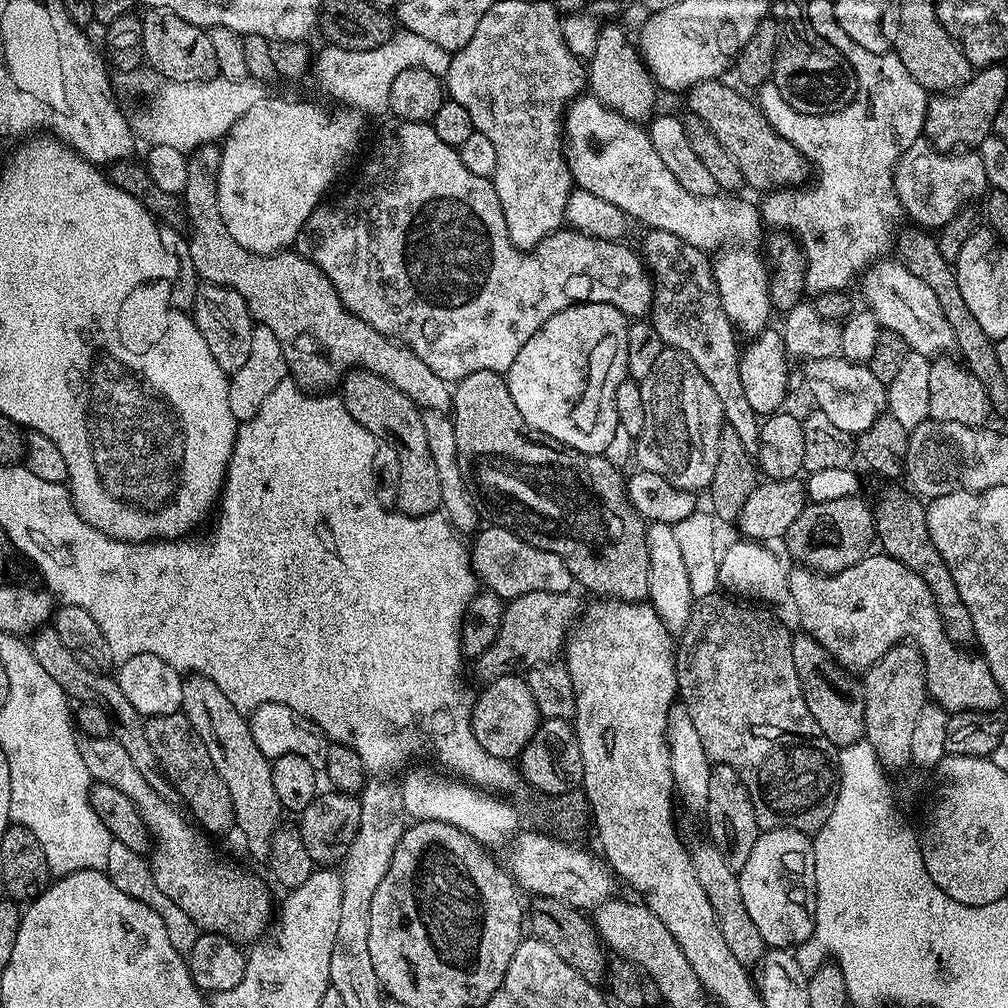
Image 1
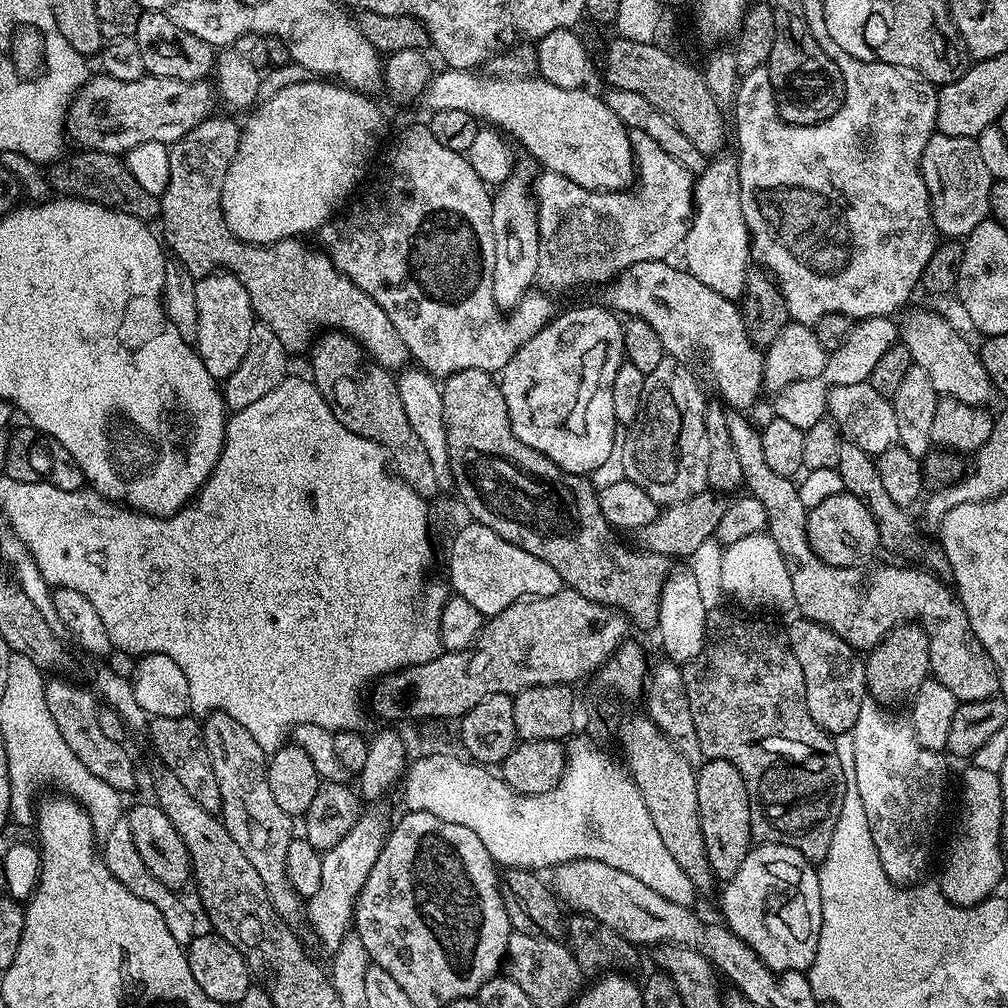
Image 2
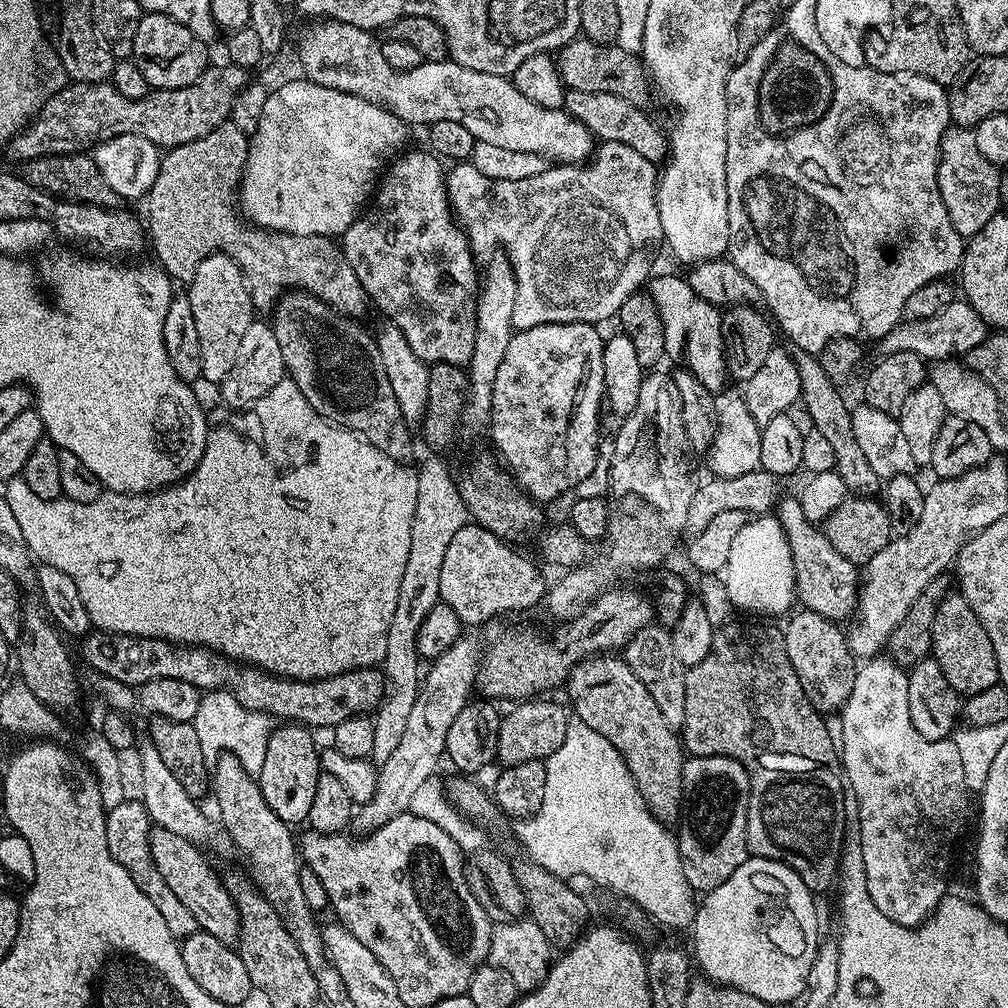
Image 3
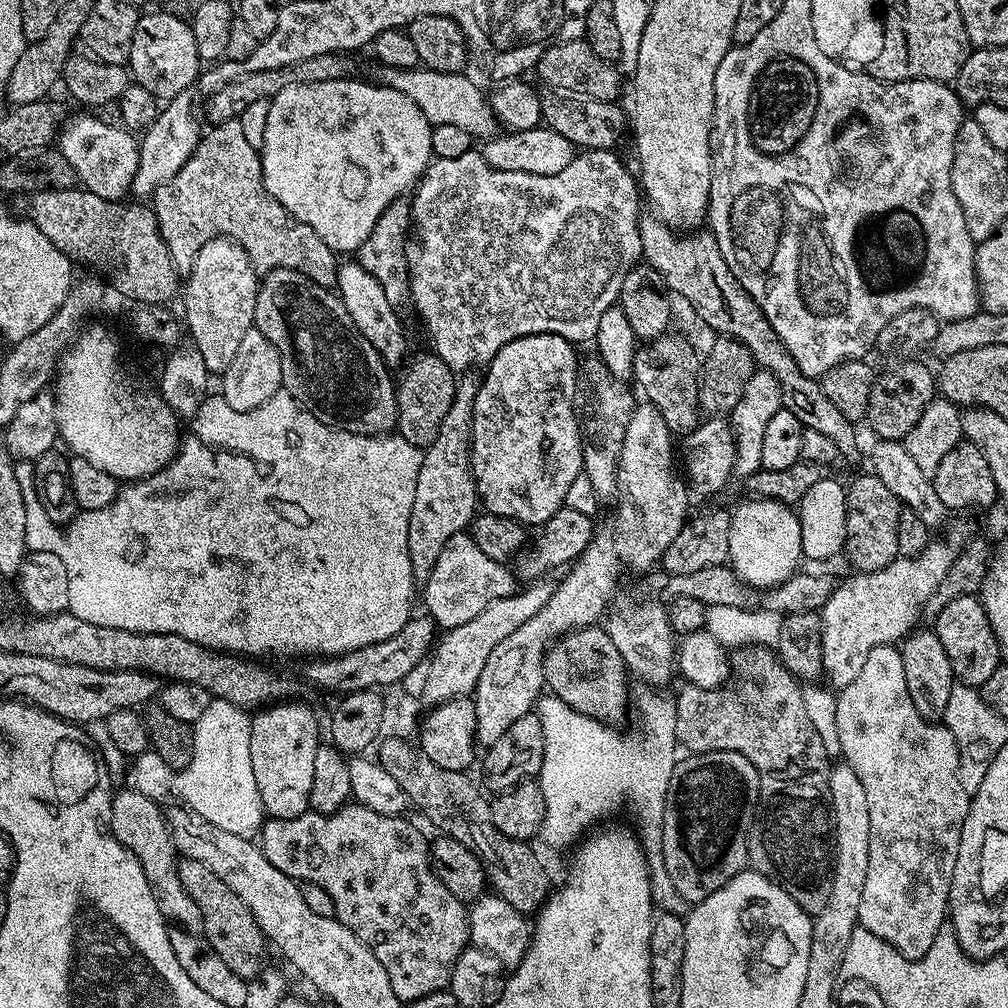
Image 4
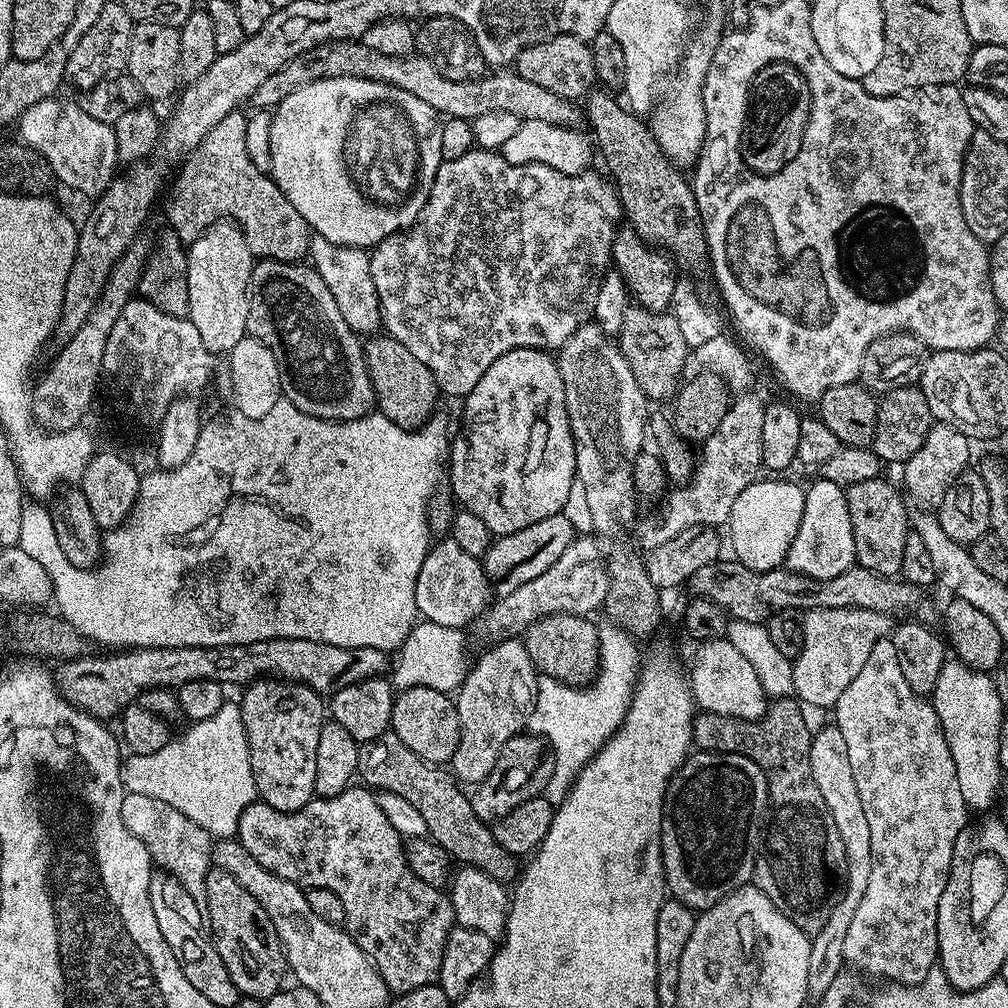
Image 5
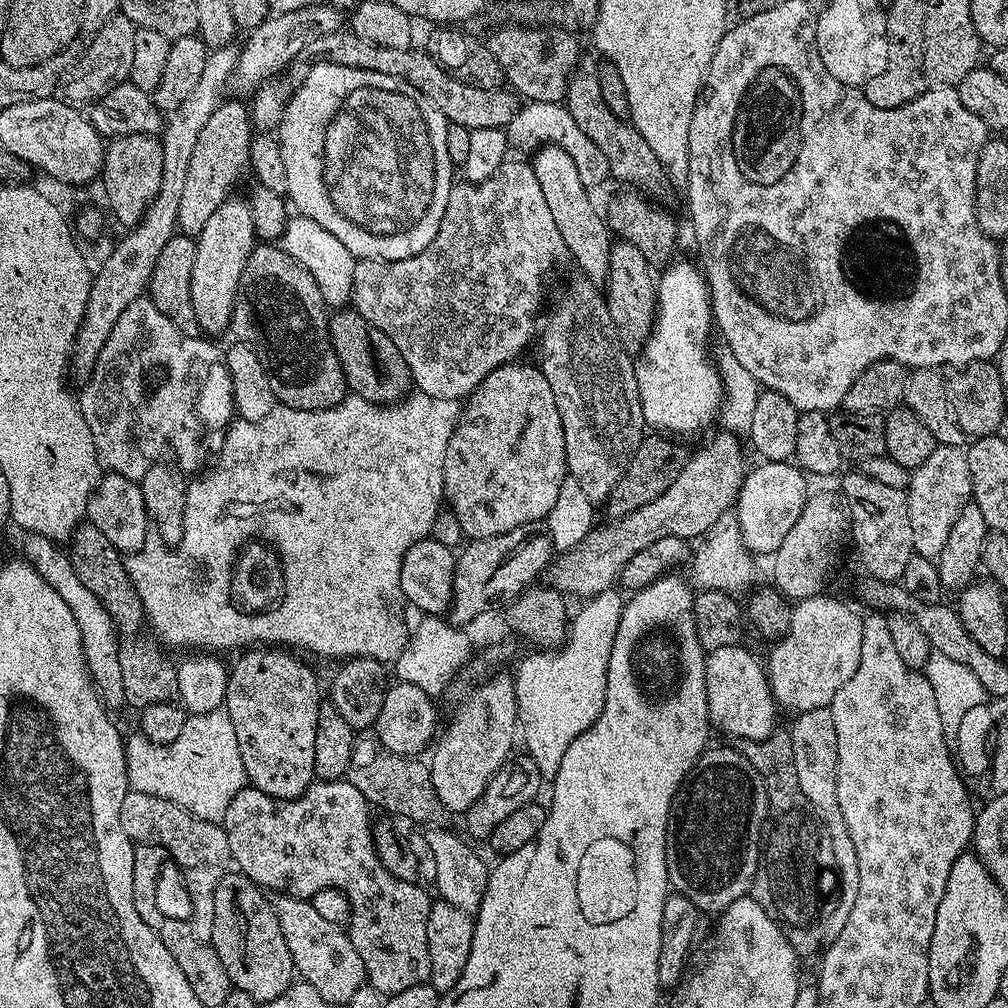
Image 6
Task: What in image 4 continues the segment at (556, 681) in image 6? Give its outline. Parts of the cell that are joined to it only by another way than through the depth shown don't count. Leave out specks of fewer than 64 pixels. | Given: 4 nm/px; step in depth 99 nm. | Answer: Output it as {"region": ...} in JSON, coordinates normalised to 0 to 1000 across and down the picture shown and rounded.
{"region":[[[537,689],[534,709],[540,721],[540,752],[544,756],[556,754],[556,778],[541,785],[542,806],[538,829],[544,832],[548,841],[570,838],[590,813],[613,805],[620,794],[631,809],[633,832],[639,838],[639,847],[647,866],[647,896],[652,902],[675,907],[680,904],[681,895],[672,887],[663,860],[659,858],[659,848],[655,845],[659,793],[673,757],[671,695],[666,689],[639,690],[635,694],[635,702],[639,705],[639,722],[647,726],[647,730],[640,734],[618,730],[611,726],[615,724],[610,721],[581,708],[573,708],[573,704],[562,700],[562,696],[553,690]]]}

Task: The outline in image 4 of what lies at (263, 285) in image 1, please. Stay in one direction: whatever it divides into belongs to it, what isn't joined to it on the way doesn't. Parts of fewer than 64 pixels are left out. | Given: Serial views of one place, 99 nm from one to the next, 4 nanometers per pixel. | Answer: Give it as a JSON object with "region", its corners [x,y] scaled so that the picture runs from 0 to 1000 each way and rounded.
{"region":[[[237,117],[207,126],[181,169],[151,191],[149,205],[155,213],[161,240],[165,240],[165,248],[169,248],[169,256],[180,272],[190,267],[196,248],[204,240],[225,234],[244,248],[256,272],[283,266],[304,272],[304,276],[323,287],[333,281],[334,251],[308,224],[292,217],[262,189],[257,150],[244,141]]]}

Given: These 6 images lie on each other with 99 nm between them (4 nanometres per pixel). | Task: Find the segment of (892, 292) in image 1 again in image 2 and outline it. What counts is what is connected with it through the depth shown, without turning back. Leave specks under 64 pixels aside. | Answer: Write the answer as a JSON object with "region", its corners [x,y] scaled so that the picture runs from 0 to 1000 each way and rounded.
{"region":[[[905,310],[898,315],[897,321],[895,317],[895,340],[899,347],[903,347],[906,362],[923,371],[923,379],[927,379],[934,394],[959,401],[983,402],[986,394],[984,376],[982,371],[978,371],[978,363],[974,363],[971,348],[963,345],[944,326],[942,318],[936,317],[929,310]]]}

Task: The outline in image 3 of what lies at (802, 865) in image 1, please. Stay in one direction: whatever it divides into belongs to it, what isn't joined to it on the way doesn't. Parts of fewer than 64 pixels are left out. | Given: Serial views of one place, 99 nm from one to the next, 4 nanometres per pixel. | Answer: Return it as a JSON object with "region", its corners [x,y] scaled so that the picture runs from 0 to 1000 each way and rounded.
{"region":[[[743,848],[742,853],[736,855],[736,859],[732,859],[732,863],[728,863],[728,867],[724,867],[724,871],[720,871],[720,875],[716,875],[716,879],[712,879],[707,885],[701,886],[693,894],[690,903],[690,913],[685,922],[687,937],[690,939],[690,948],[688,944],[689,955],[692,957],[692,960],[692,955],[694,955],[695,962],[699,964],[695,965],[703,973],[720,980],[730,980],[734,984],[739,984],[756,994],[760,994],[763,998],[782,996],[785,992],[793,993],[801,981],[804,958],[808,958],[810,939],[813,938],[815,932],[815,926],[813,926],[813,909],[810,906],[810,893],[811,890],[802,882],[800,875],[796,875],[796,871],[792,871],[792,867],[784,859],[780,859],[776,855],[765,853],[764,851]]]}

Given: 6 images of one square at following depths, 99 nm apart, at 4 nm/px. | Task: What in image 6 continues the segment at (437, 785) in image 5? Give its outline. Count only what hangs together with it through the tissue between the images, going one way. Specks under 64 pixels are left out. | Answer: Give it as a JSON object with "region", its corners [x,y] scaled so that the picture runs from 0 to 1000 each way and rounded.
{"region":[[[354,733],[348,748],[344,773],[365,793],[366,799],[382,802],[390,811],[402,810],[405,813],[433,813],[438,799],[428,774],[428,761],[420,753],[393,749],[382,744],[370,733]]]}

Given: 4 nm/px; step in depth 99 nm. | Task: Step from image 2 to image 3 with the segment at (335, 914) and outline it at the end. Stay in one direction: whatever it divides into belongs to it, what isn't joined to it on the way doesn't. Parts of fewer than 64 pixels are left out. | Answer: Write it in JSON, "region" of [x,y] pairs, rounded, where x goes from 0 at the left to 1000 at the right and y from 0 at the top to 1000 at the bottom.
{"region":[[[460,629],[454,637],[450,637],[450,641],[446,641],[446,645],[442,645],[434,655],[424,660],[399,732],[387,752],[376,759],[371,792],[356,799],[349,811],[348,820],[354,821],[354,826],[368,827],[372,821],[383,819],[387,812],[395,812],[405,805],[407,792],[411,792],[411,787],[419,781],[419,776],[434,769],[433,761],[437,758],[437,750],[438,754],[441,749],[442,728],[446,726],[446,720],[450,720],[450,712],[454,712],[454,708],[458,708],[458,704],[466,697],[467,690],[464,689],[472,683],[472,670],[477,654],[478,639],[470,632]]]}

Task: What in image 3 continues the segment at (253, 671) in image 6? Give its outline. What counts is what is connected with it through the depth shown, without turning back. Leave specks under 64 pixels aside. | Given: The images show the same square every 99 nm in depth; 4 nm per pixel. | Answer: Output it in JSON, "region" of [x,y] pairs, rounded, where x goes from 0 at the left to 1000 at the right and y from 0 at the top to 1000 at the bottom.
{"region":[[[282,716],[278,722],[271,721],[264,736],[264,752],[256,767],[256,777],[264,800],[288,819],[301,818],[308,808],[308,799],[312,797],[312,784],[315,784],[317,771],[317,747],[309,725],[297,716]]]}

